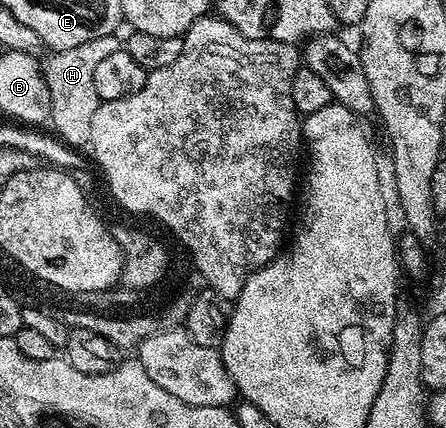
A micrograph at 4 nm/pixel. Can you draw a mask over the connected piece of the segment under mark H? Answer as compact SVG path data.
M116 34L95 37L95 41L83 41L75 49L53 51L50 59L43 63L47 89L50 91L49 119L58 136L74 149L88 148L91 144L91 121L95 121L98 105L95 93L95 69L103 57L122 50L123 43Z

